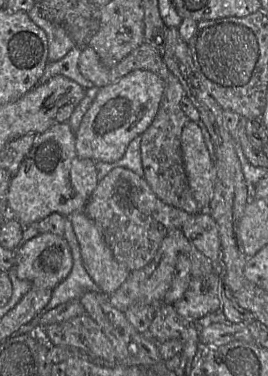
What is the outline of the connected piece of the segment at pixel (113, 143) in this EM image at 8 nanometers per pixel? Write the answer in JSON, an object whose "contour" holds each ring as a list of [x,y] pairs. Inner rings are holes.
{"contour":[[[135,70],[98,90],[90,108],[75,132],[77,155],[95,162],[116,162],[129,143],[150,126],[164,92],[164,83],[155,73]]]}

